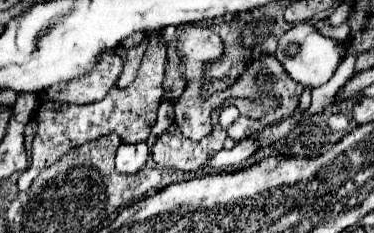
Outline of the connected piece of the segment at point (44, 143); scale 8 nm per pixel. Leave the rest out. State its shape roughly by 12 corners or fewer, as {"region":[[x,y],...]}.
{"region":[[149,37],[135,81],[89,105],[41,105],[19,189],[107,133],[145,141],[163,95],[165,39]]}

